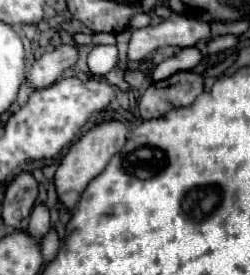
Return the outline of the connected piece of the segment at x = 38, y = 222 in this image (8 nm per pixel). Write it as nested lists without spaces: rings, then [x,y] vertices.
[[[37,203],[33,207],[33,213],[31,213],[31,221],[29,221],[29,233],[35,237],[35,239],[43,239],[43,235],[49,231],[49,207],[45,203]]]

